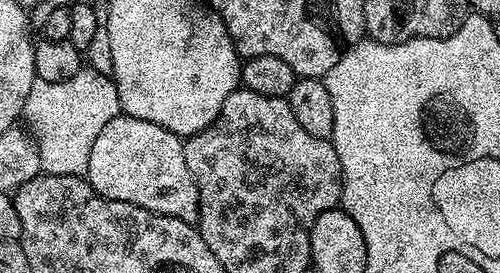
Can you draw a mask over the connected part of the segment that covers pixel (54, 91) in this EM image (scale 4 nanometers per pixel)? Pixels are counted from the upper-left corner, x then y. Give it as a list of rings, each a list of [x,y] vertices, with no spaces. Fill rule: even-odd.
[[[82,67],[75,76],[63,83],[47,83],[37,80],[31,87],[31,95],[27,95],[23,112],[24,120],[26,122],[29,120],[28,128],[35,138],[42,170],[55,175],[75,175],[76,177],[85,177],[88,174],[91,147],[95,147],[95,139],[99,139],[99,131],[103,131],[103,127],[111,123],[111,119],[120,116],[122,116],[121,100],[117,84],[114,83],[110,74],[100,73],[90,67]]]

